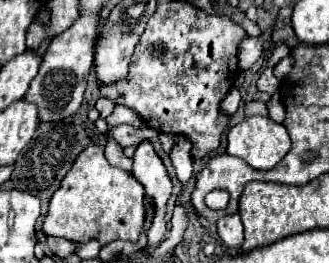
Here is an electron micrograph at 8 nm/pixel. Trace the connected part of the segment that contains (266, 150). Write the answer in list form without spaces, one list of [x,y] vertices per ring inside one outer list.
[[[250,116],[228,130],[230,156],[242,158],[256,170],[274,168],[290,150],[290,136],[284,124],[264,116]]]

